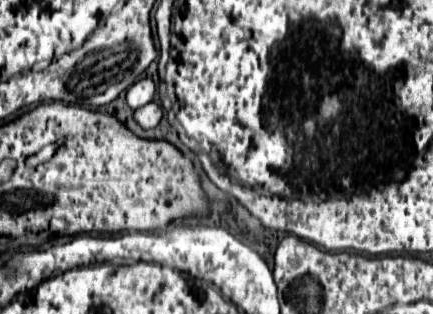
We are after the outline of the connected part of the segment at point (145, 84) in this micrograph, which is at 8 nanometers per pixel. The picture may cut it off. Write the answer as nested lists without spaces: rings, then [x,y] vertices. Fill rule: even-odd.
[[[143,78],[139,82],[135,82],[129,90],[127,90],[127,106],[131,110],[137,110],[145,104],[149,104],[155,96],[155,84],[149,78]]]

